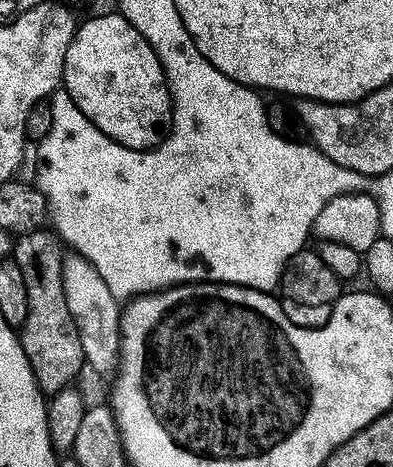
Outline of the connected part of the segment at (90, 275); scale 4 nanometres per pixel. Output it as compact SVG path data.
M76 254L68 255L63 261L62 287L65 288L69 314L77 324L84 363L89 370L92 369L101 376L114 375L118 371L122 353L120 301L109 291L109 286L105 284L105 280L99 276L97 270Z

